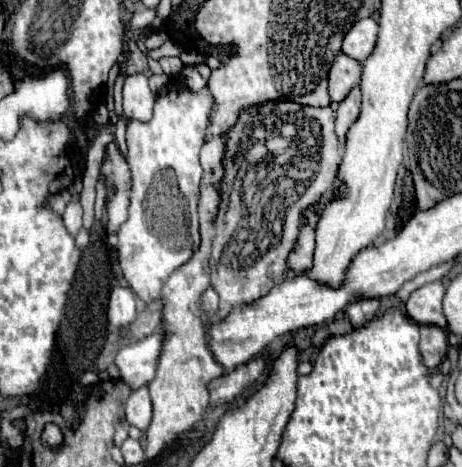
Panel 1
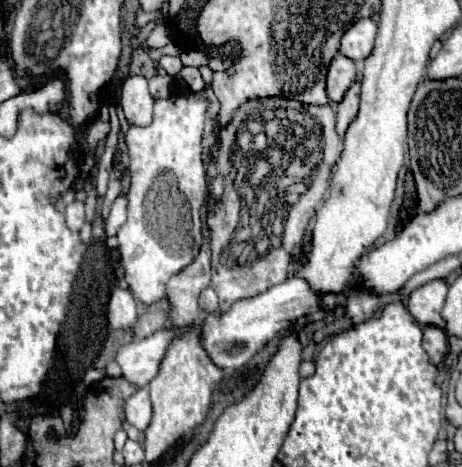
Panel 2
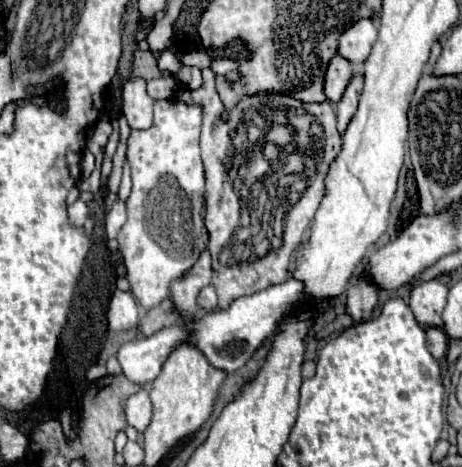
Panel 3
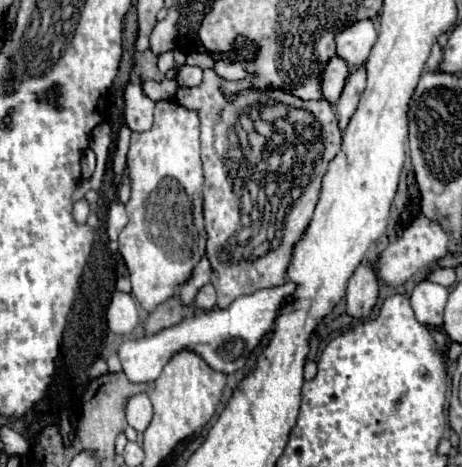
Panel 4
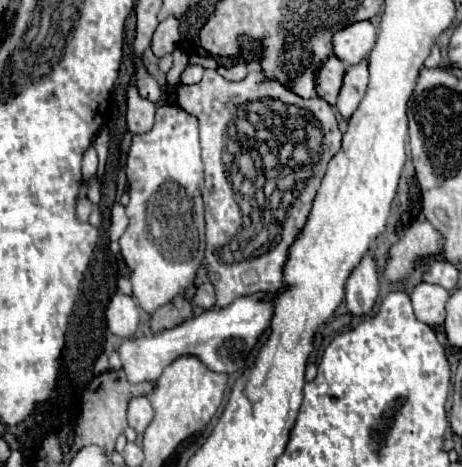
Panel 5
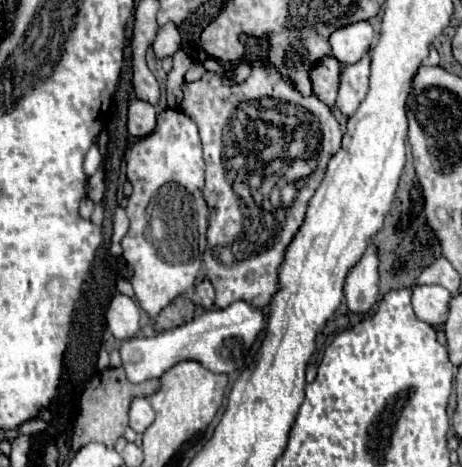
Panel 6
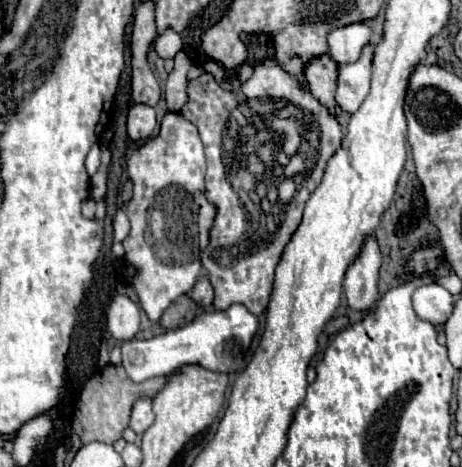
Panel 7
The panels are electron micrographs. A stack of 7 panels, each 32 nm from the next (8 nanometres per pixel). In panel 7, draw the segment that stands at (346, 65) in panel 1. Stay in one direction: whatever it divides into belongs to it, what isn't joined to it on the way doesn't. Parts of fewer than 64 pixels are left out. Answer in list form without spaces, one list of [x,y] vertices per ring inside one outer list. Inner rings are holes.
[[[328,54],[312,58],[304,68],[304,82],[308,84],[308,92],[318,102],[322,102],[332,116],[336,116],[336,102],[334,102],[336,68],[338,64]]]

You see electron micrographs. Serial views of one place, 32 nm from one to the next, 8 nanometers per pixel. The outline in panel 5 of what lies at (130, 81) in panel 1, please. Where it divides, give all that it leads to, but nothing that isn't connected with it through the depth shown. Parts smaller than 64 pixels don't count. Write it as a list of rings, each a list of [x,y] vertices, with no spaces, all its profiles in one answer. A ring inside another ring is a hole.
[[[136,86],[128,88],[128,112],[126,112],[126,122],[128,122],[128,132],[130,134],[144,134],[150,132],[154,126],[154,114],[156,114],[156,106],[138,96]]]

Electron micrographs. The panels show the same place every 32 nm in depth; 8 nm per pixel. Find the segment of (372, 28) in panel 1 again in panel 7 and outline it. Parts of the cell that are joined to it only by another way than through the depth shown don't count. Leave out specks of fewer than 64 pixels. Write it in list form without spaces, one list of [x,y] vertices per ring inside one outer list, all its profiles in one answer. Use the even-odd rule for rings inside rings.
[[[348,24],[328,32],[328,56],[338,64],[356,62],[364,44],[372,40],[372,32],[366,24]]]

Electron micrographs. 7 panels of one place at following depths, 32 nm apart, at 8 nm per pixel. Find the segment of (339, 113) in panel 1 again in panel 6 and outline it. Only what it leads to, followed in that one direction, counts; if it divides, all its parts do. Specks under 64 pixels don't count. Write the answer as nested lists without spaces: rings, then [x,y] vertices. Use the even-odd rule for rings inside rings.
[[[366,52],[356,64],[348,64],[340,74],[340,88],[336,106],[342,114],[352,116],[360,102],[368,92],[368,76],[370,76],[370,52]]]

